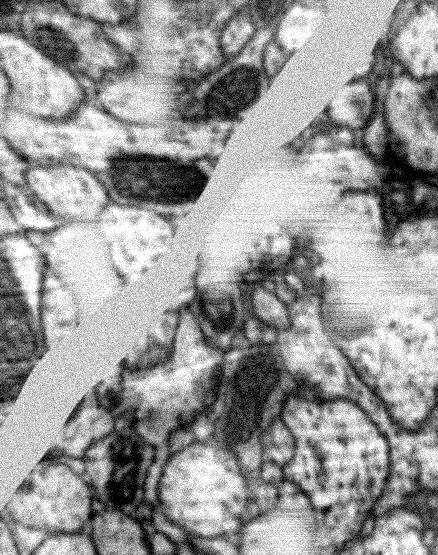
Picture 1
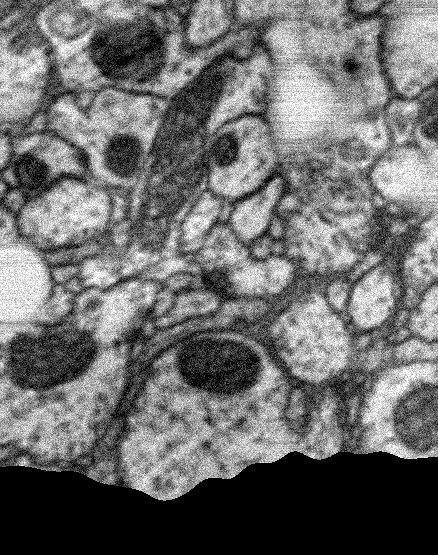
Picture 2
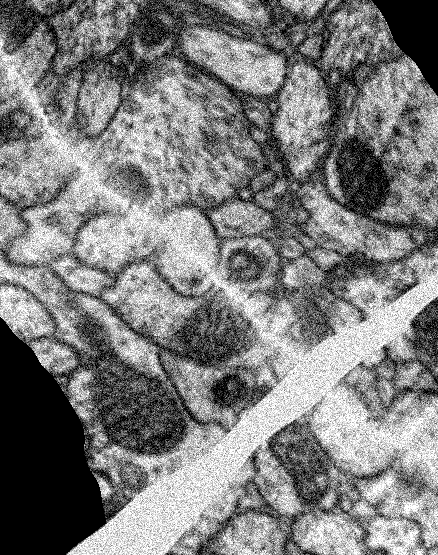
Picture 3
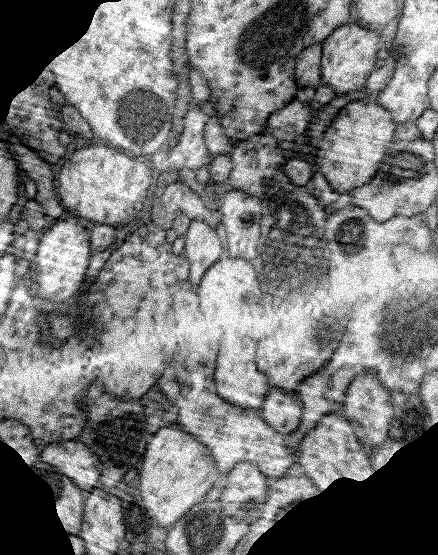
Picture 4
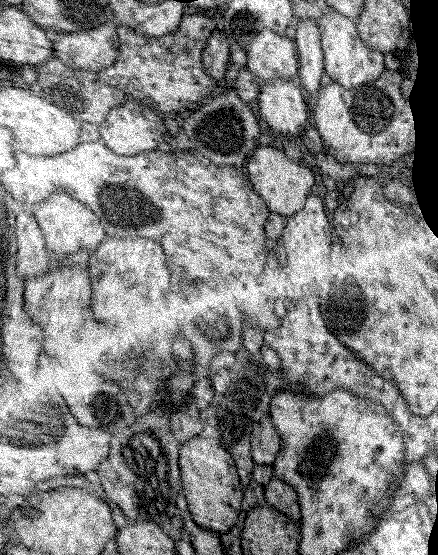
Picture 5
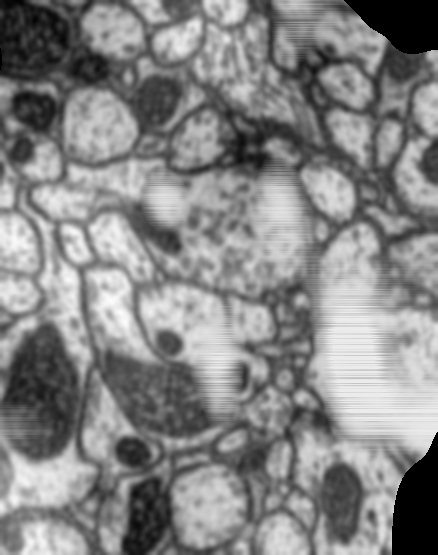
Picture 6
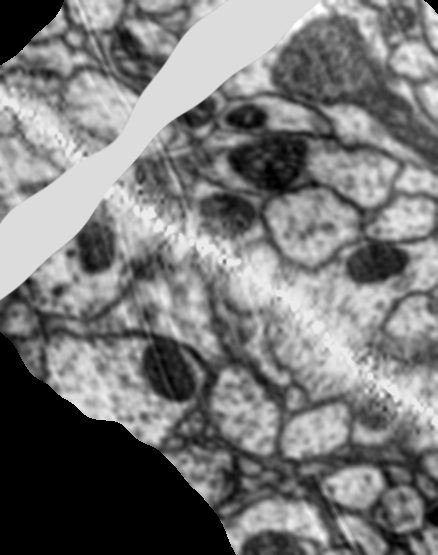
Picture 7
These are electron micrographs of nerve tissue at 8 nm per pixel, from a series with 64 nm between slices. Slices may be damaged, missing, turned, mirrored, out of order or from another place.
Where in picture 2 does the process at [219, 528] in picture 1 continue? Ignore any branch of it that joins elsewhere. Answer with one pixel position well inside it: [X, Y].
[74, 210]

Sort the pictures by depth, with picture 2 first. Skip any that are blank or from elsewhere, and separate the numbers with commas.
2, 4, 6, 3, 7, 5, 1

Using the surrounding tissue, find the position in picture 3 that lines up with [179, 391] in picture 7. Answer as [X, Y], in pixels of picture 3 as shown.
[351, 149]

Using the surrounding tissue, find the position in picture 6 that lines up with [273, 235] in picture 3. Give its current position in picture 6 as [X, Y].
[278, 359]

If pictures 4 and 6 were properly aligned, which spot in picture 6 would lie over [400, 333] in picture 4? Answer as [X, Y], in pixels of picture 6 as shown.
[42, 364]

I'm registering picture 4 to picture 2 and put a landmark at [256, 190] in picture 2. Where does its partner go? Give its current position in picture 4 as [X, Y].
[208, 279]

